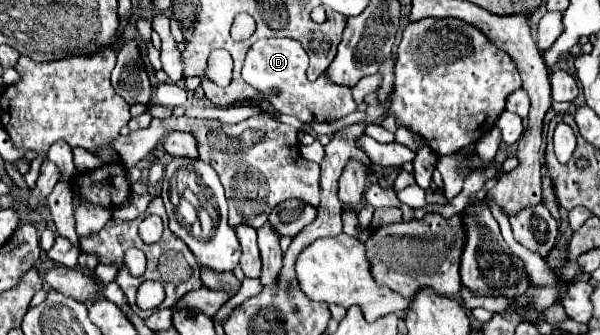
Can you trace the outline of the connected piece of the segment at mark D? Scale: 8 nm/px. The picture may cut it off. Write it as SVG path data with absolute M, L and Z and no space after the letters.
M266 38L266 40L258 40L250 48L242 68L242 78L254 88L258 88L264 96L268 96L268 90L272 86L276 86L280 94L268 96L274 110L278 114L292 114L300 118L304 124L320 124L320 122L330 124L356 110L352 92L346 86L332 86L332 82L328 82L328 78L322 76L310 82L306 78L306 68L308 68L308 56L298 40Z

